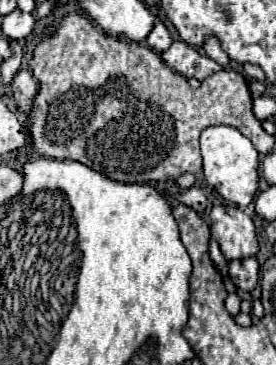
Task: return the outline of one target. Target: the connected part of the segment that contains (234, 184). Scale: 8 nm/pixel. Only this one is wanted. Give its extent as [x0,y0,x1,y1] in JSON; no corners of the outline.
[200,125,258,207]

